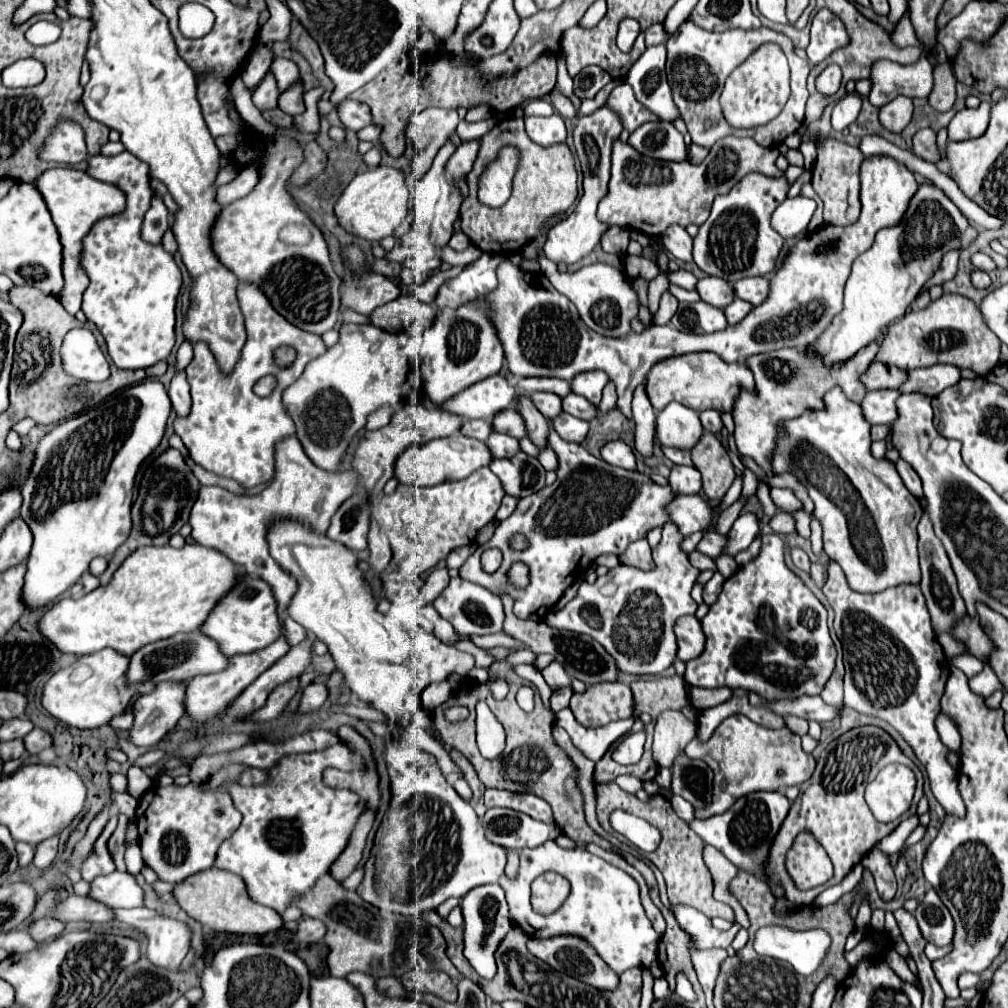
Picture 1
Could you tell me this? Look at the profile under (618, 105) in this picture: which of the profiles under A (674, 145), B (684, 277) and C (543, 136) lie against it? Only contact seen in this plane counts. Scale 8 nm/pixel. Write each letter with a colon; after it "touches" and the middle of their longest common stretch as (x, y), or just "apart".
A: touches (644, 123)
B: apart
C: apart

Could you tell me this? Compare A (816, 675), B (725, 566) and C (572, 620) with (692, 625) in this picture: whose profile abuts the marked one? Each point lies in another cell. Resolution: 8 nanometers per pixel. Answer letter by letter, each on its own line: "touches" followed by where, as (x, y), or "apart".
A: touches (704, 643)
B: apart
C: touches (675, 632)

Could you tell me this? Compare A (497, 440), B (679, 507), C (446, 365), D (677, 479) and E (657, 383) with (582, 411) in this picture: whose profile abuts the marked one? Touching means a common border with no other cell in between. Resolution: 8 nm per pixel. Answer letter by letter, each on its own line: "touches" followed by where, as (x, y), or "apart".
A: apart
B: apart
C: apart
D: apart
E: apart

